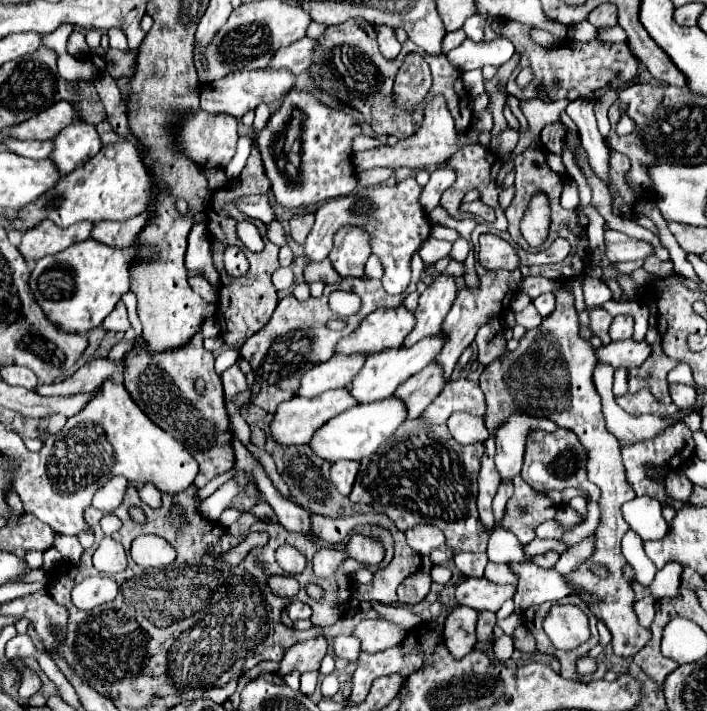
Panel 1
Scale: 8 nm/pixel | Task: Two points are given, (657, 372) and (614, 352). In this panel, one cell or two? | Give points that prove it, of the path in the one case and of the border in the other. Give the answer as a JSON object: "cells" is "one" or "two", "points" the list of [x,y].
{"cells":"two","points":[[629,370],[641,367],[641,365],[643,365],[643,363],[645,363],[645,361],[651,356],[652,346],[650,346],[650,343],[645,338]]}

